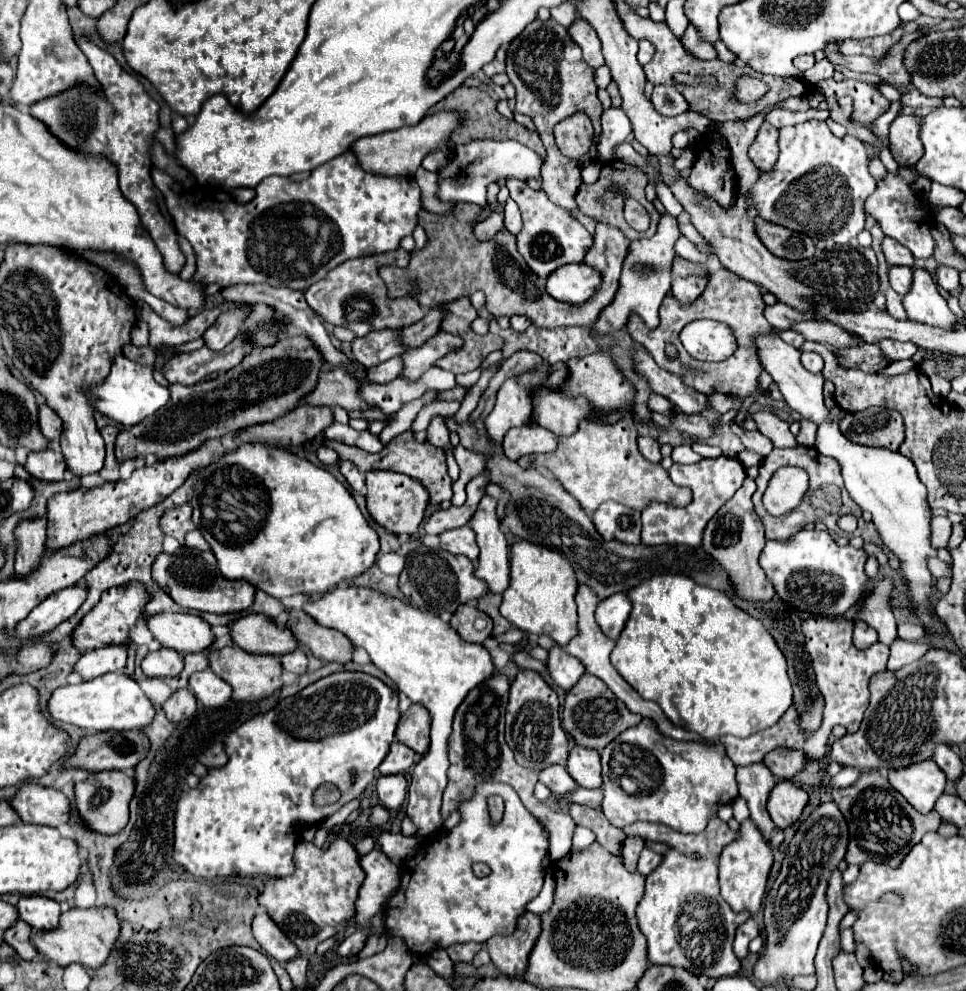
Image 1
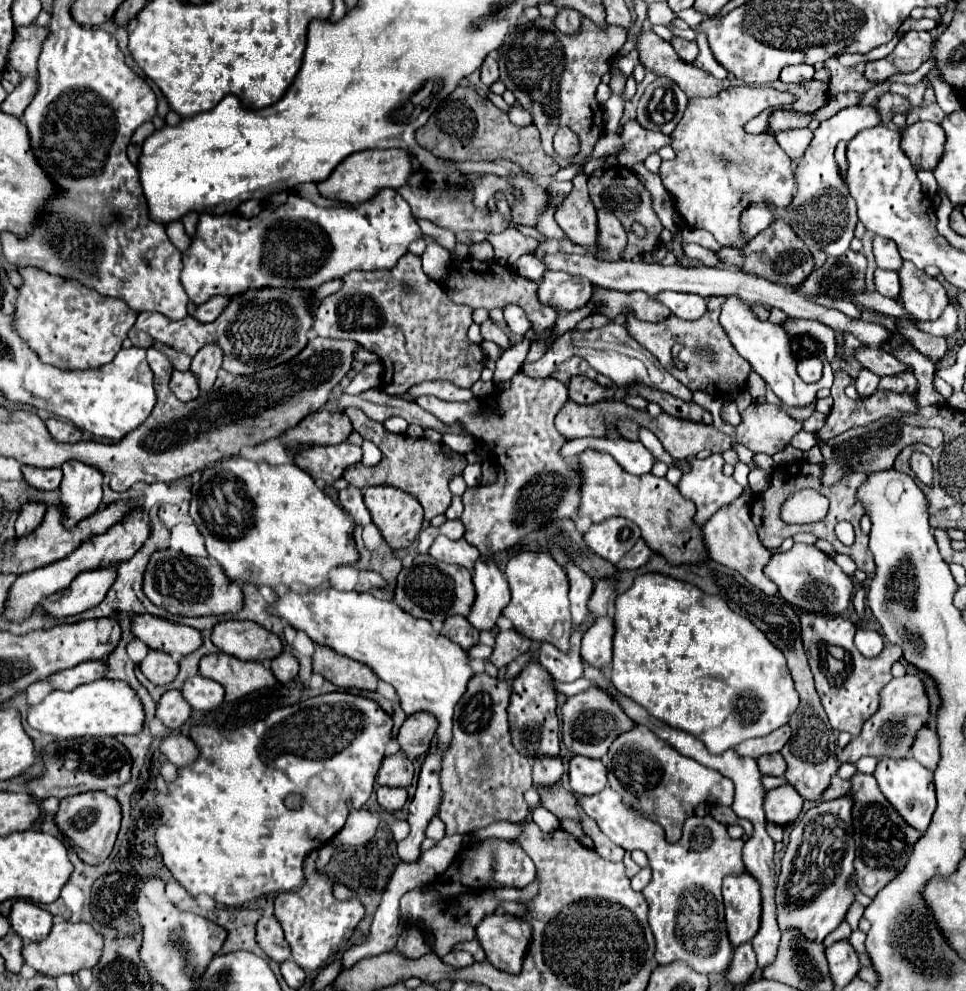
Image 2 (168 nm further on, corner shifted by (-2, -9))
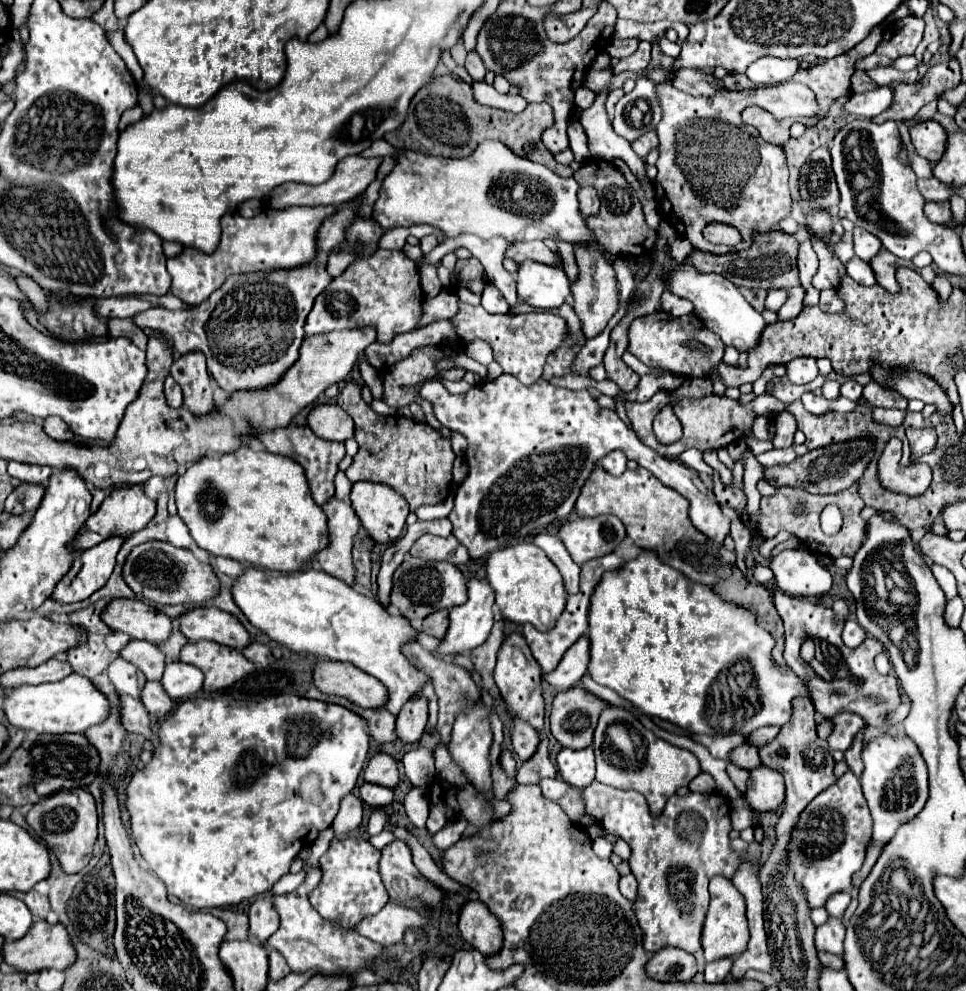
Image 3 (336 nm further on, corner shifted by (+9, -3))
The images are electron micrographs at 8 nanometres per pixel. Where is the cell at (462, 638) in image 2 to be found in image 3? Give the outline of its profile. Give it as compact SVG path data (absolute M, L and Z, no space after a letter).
M440 609L428 615L422 623L422 631L436 639L442 639L442 635L446 635L446 629L448 629L448 609Z

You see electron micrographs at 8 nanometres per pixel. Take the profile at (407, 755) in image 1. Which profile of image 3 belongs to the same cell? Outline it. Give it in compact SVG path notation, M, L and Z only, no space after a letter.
M376 753L364 771L364 779L382 787L396 787L398 783L398 767L396 761L386 753Z

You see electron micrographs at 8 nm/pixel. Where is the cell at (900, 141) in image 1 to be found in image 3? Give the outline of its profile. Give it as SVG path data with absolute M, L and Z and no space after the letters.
M922 121L910 127L910 135L918 155L926 157L930 163L938 163L946 151L946 129L938 121Z

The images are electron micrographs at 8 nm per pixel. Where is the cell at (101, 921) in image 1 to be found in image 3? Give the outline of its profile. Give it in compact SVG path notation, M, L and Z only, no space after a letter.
M46 921L34 923L30 927L30 931L18 941L6 941L2 947L2 955L8 965L12 965L16 971L22 971L22 973L36 973L42 969L58 969L58 967L66 969L76 959L74 947L72 947L70 937L66 933L66 927L62 923L50 925Z

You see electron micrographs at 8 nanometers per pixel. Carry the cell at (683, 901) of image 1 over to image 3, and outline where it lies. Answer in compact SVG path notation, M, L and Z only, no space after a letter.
M594 781L582 791L582 797L586 801L586 813L602 823L604 829L618 833L632 849L628 863L638 881L638 897L632 909L644 933L644 949L656 953L662 947L678 947L688 953L696 953L700 949L700 931L708 909L708 881L714 875L732 879L742 865L742 855L734 853L730 847L732 823L728 799L720 793L688 793L684 797L672 795L664 811L658 817L652 817L646 799L638 791L624 791Z

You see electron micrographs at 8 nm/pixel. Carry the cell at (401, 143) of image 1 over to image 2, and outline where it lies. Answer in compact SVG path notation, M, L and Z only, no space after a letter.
M371 149L365 153L353 153L341 165L337 165L337 169L331 173L329 179L319 183L319 191L321 195L341 201L341 203L351 203L351 205L363 203L371 199L383 187L401 189L413 173L411 161L413 157L407 149L383 149L383 151Z

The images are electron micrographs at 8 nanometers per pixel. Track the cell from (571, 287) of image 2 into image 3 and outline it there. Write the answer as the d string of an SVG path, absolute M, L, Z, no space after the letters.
M526 261L518 265L518 299L536 309L560 307L570 295L570 281L560 267Z

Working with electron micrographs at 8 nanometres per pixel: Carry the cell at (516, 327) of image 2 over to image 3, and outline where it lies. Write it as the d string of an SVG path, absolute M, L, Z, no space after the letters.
M486 283L480 297L482 297L482 307L488 313L506 313L506 311L510 311L506 299L502 299L502 293L498 291L498 287L494 287L494 283Z

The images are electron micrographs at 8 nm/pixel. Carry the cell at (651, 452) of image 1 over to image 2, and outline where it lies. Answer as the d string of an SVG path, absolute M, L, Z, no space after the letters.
M595 437L573 439L561 447L561 457L567 459L573 455L579 455L585 449L597 449L597 451L605 451L613 455L615 461L633 475L649 473L655 463L655 457L641 443L633 443L621 437L619 439L607 439L607 437L605 439L595 439Z

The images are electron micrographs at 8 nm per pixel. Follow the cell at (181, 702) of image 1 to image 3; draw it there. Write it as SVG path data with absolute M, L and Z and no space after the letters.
M146 681L144 689L142 689L142 695L140 695L146 711L156 717L156 719L162 719L170 713L172 709L172 699L166 695L164 687L160 681Z

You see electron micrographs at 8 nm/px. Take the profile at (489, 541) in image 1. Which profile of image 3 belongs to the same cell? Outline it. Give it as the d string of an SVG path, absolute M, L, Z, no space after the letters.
M482 579L468 581L468 601L464 605L450 609L450 625L438 649L434 651L434 657L444 659L450 655L462 655L482 645L488 639L490 629L492 629L492 605L494 605L494 591L488 585L488 581L482 581Z

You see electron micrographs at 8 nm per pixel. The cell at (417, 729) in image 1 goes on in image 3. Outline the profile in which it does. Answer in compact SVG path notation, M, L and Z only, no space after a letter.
M416 695L414 699L408 699L400 709L400 715L396 717L396 733L402 741L416 743L424 733L426 721L428 721L428 699Z

